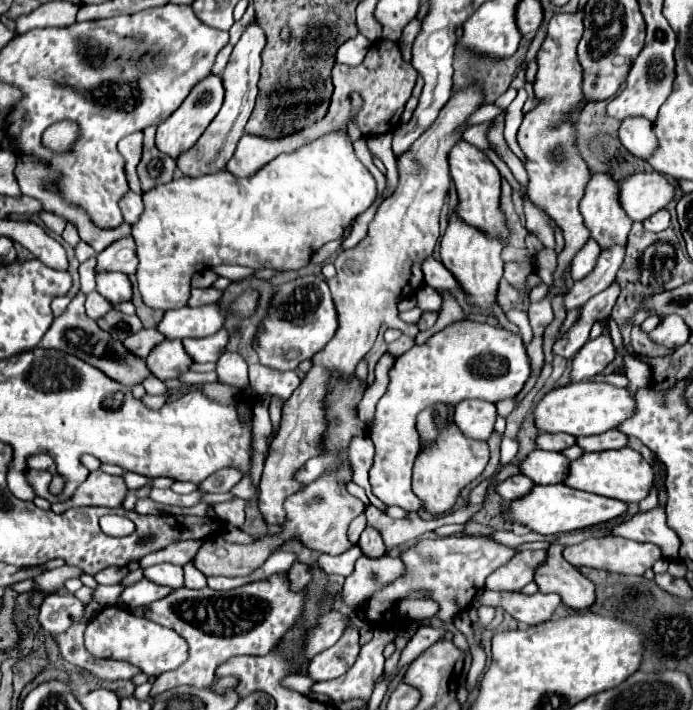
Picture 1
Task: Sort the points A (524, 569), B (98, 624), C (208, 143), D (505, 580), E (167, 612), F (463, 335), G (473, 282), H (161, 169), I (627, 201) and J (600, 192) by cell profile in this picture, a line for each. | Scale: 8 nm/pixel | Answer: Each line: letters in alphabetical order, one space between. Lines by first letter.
A D
B
C
E
F
G
H
I
J

